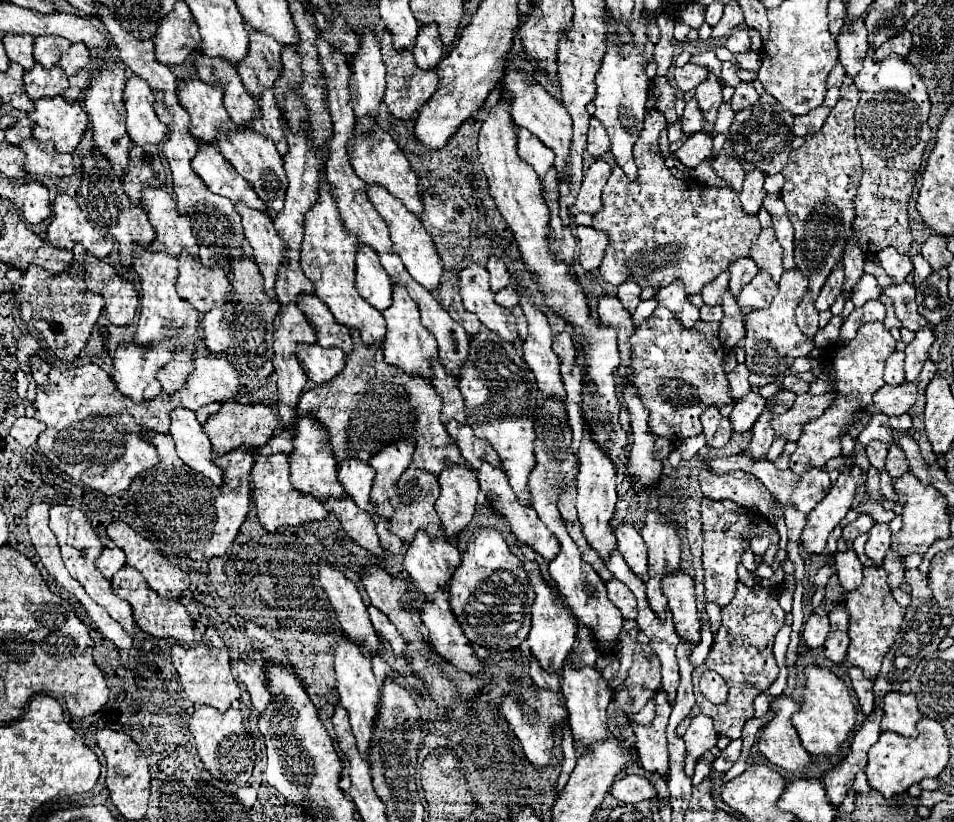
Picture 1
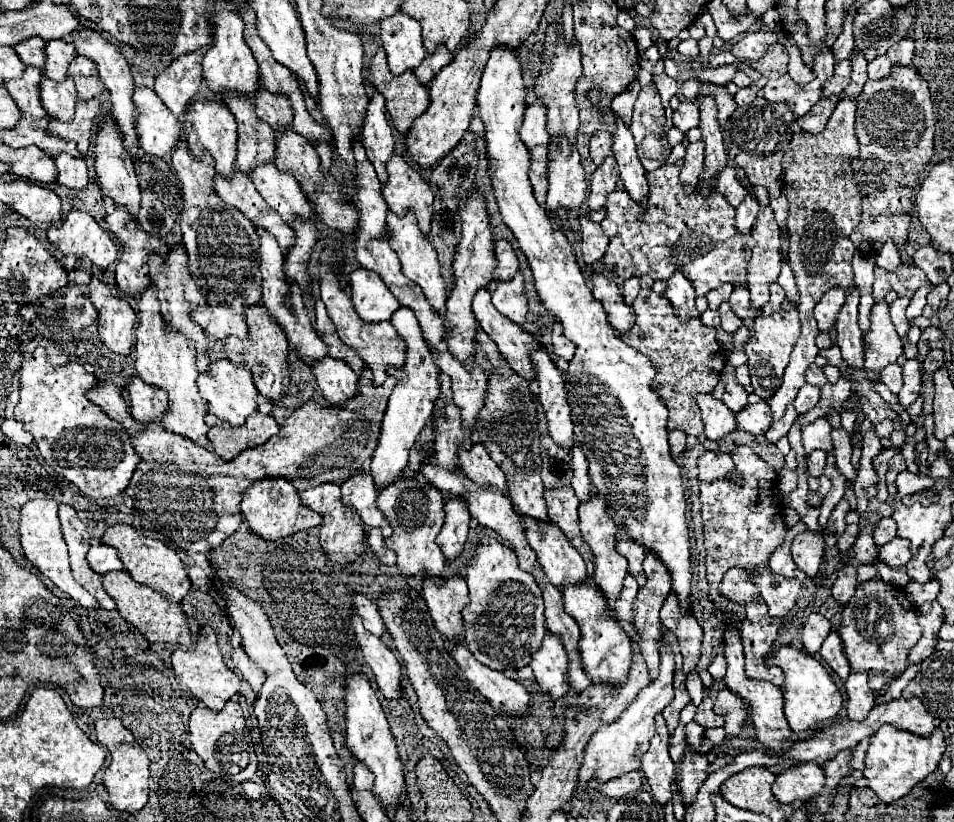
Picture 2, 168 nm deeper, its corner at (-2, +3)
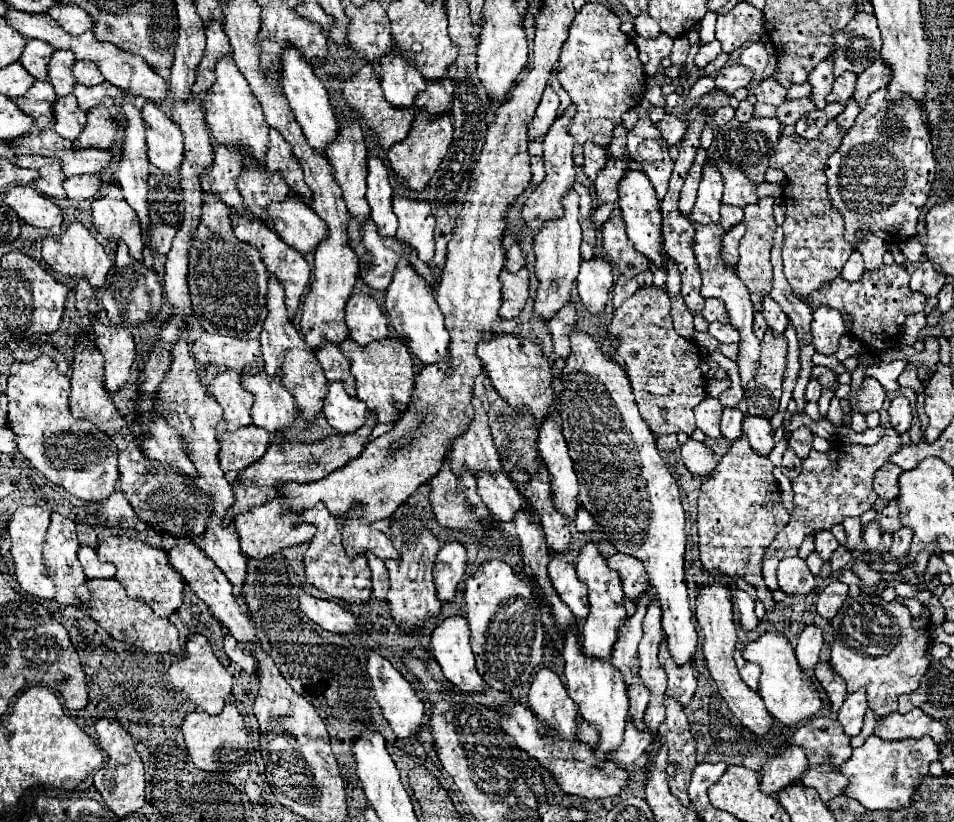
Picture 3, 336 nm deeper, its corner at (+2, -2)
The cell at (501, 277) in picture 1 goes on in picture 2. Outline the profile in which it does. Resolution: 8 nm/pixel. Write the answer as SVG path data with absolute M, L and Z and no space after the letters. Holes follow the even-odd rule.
M500 240L494 246L494 254L496 254L496 260L498 260L496 270L494 270L494 276L496 276L494 280L496 282L510 280L518 272L518 260L516 260L516 254L514 254L512 246L508 242Z

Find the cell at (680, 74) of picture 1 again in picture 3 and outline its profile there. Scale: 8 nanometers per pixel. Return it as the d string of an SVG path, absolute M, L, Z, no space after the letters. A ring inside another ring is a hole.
M726 65L724 73L716 75L716 89L734 93L740 87L748 87L752 83L752 71L744 65Z

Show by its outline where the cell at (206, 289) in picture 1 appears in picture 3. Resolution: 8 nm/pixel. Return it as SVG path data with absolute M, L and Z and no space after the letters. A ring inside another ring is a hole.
M200 333L200 339L192 345L192 355L198 363L202 365L216 365L222 369L236 369L240 373L260 373L264 367L264 359L260 353L260 343L258 341L240 341L228 335L220 335L220 333Z

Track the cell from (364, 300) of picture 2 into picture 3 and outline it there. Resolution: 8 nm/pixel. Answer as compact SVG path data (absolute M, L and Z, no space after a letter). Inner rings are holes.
M352 295L346 303L344 321L350 331L350 339L358 347L366 347L372 341L388 337L388 317L384 307L380 307L370 295Z

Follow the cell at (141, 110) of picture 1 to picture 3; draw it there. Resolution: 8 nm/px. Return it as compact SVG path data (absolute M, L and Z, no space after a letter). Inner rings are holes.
M152 103L144 105L142 119L146 123L150 163L164 173L176 171L182 163L182 133L178 125Z

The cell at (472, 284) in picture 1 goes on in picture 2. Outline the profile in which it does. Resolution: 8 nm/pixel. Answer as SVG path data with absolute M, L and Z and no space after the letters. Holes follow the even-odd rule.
M480 288L476 292L472 310L474 310L478 324L498 344L498 350L508 360L508 364L526 380L534 380L530 352L540 348L534 336L524 332L518 324L508 320L504 314L496 312L496 308L490 302L488 288Z

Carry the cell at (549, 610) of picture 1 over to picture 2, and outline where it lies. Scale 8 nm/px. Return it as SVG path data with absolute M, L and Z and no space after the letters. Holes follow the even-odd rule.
M546 632L540 648L532 654L530 666L538 686L542 692L550 694L552 700L562 698L568 692L568 656L558 634Z

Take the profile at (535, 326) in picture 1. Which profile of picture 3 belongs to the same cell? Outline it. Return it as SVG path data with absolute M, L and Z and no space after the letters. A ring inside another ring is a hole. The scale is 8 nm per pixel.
M552 417L544 419L544 423L540 425L538 451L544 457L546 469L550 473L554 509L558 509L568 521L574 521L576 511L580 509L578 479L572 467L572 459L568 457L560 427Z

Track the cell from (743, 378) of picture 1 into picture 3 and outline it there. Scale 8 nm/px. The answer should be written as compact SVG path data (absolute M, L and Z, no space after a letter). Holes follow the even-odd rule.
M726 407L720 421L722 437L726 437L728 441L736 441L742 435L742 421L744 421L744 415L738 409Z

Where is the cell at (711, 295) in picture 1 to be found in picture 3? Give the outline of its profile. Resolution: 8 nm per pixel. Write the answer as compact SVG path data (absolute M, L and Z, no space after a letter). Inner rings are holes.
M706 299L706 305L704 305L704 311L702 311L702 317L712 323L712 321L720 321L720 323L726 323L728 321L728 315L726 315L726 309L724 309L724 303L718 301L718 299Z

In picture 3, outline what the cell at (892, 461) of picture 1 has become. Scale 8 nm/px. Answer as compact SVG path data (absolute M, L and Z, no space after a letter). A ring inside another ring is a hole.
M884 463L880 471L876 471L874 477L874 491L882 501L892 501L898 497L898 477L902 475L902 469L894 463Z

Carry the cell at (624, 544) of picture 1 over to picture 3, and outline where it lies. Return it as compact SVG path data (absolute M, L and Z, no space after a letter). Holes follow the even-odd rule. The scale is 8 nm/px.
M616 553L606 563L620 575L624 597L638 601L638 597L648 589L648 581L644 581L644 569L640 569L640 561L632 561L632 557L624 553Z

